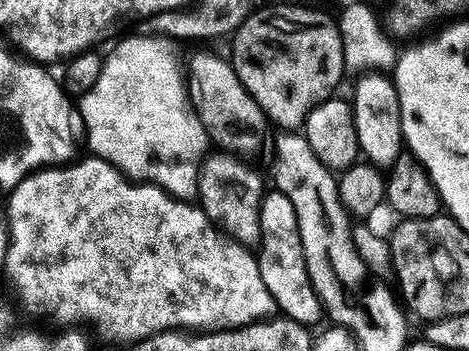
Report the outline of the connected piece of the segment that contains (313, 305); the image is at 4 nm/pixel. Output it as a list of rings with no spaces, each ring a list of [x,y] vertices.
[[[277,190],[265,191],[264,200],[260,204],[258,259],[262,282],[266,282],[266,290],[270,290],[273,305],[294,322],[305,326],[318,323],[320,318],[322,319],[322,307],[307,272],[302,239],[299,237],[298,218],[295,217],[290,199]]]

